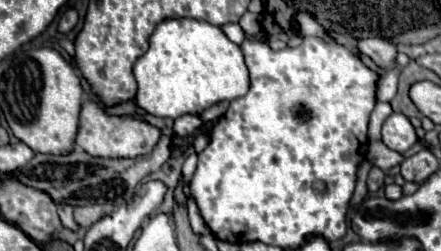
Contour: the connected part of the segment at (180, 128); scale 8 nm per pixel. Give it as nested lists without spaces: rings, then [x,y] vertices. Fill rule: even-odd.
[[[186,114],[186,116],[174,120],[174,132],[176,132],[178,136],[190,136],[190,134],[194,134],[202,124],[204,124],[204,122],[202,122],[200,116],[190,116],[190,114]]]

